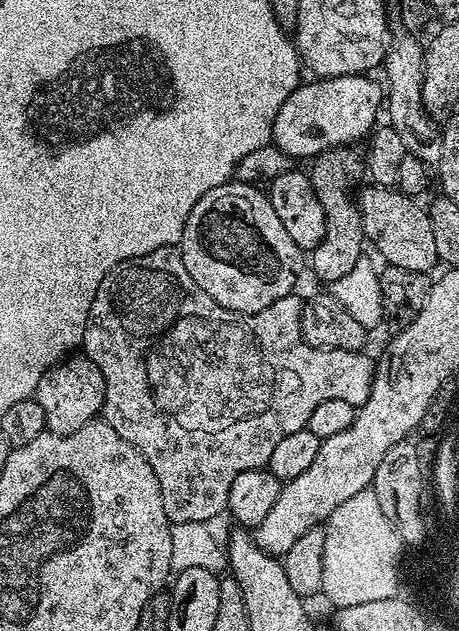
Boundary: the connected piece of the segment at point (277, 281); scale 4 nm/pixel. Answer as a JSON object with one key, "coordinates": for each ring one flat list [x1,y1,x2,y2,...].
{"coordinates":[[229,180,201,196,197,204,193,204,193,212,185,220,185,232,181,243,181,253,185,272,193,276,193,284,205,292,221,308,229,308,238,314,252,314,269,308,277,300,292,293,299,282,299,273,305,270,305,254,297,244,293,244,289,232,285,232,285,224,273,212,273,204,266,193,262,194,259,186,251,186,248,182]]}

